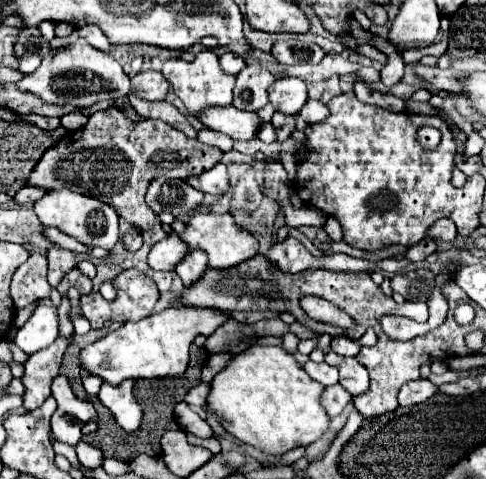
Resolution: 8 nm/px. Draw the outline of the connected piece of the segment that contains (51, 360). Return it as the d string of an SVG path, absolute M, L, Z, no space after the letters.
M58 337L50 347L30 355L28 361L24 363L26 371L24 371L22 383L26 387L26 393L24 393L26 411L38 409L52 395L50 385L60 371L62 355L68 345L70 345L70 337Z

